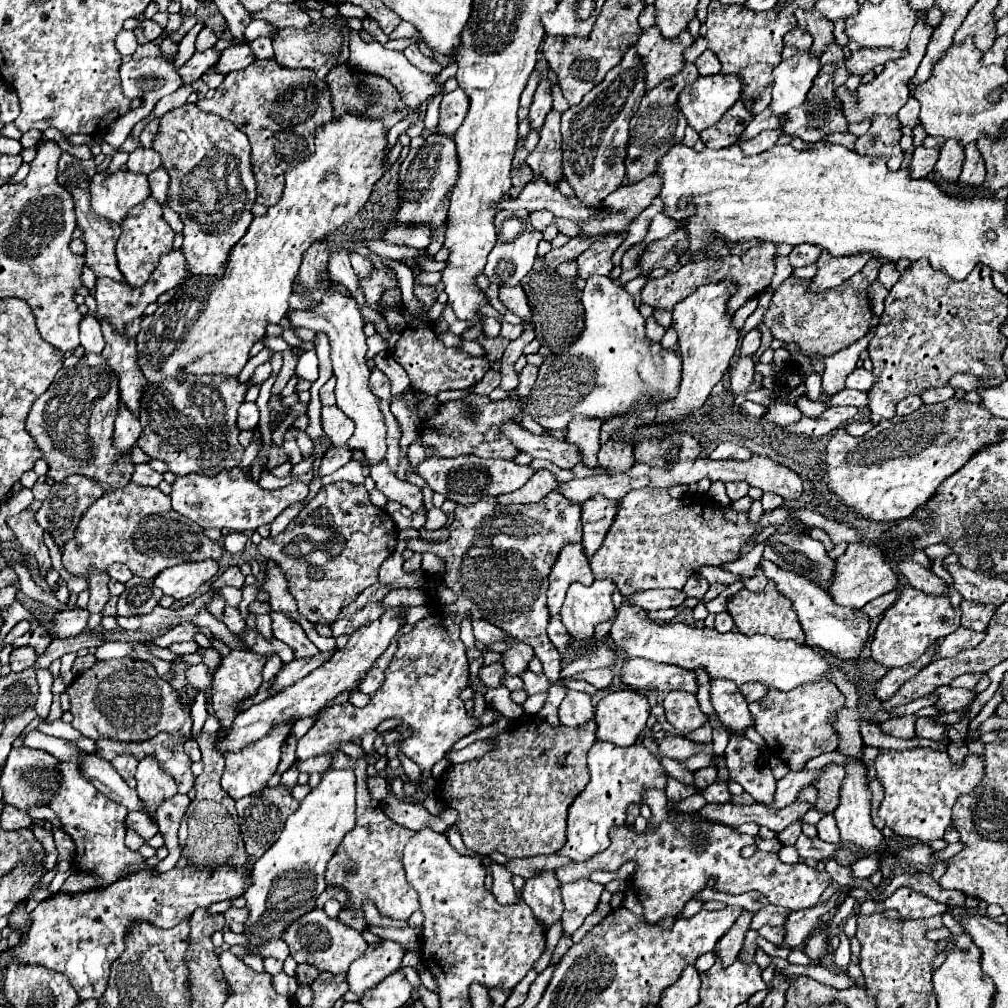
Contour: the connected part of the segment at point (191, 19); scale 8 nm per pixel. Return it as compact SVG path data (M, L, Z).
M180 12L180 14L182 14L182 26L180 26L172 36L170 36L174 42L180 42L180 40L190 32L190 28L198 22L194 14L186 14L186 12Z

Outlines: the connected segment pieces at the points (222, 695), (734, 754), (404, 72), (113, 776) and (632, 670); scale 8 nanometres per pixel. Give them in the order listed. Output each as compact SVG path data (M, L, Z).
M234 648L226 658L222 658L222 664L213 674L212 683L212 706L216 712L214 716L220 722L220 732L226 732L228 728L232 728L232 720L236 720L236 716L242 712L238 704L252 698L262 686L262 668L266 661L264 656L246 652L246 650L238 650L238 648Z
M730 736L726 746L726 768L730 772L730 780L738 782L756 802L772 802L776 780L768 766L768 758L746 736Z
M352 32L352 34L350 34L350 60L348 60L348 62L350 62L350 64L356 64L356 66L362 68L362 70L376 72L376 74L384 76L392 86L398 88L398 92L400 92L404 104L412 110L410 116L406 116L400 124L396 124L396 126L390 128L390 134L388 134L388 144L390 144L390 146L394 146L396 140L398 140L398 136L404 134L408 128L412 128L412 126L420 120L420 106L422 106L424 102L432 100L434 96L438 96L438 94L444 92L444 86L438 84L438 82L434 80L434 76L428 76L428 74L420 72L416 66L412 66L412 64L406 60L406 56L404 56L402 52L386 50L386 48L384 48L382 44L378 44L378 42L364 42L364 40L358 36L358 32Z
M84 754L82 756L82 774L110 800L126 806L130 812L132 810L142 810L142 800L138 794L122 780L122 776L112 768L110 762L94 756L94 754Z
M630 658L622 668L622 682L640 692L698 692L696 674L672 664L656 664L644 658Z

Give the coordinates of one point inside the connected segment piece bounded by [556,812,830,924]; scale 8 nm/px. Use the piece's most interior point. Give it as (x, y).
(674, 861)

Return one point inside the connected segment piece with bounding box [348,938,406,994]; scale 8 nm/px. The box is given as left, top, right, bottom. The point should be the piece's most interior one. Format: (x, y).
(378, 961)

